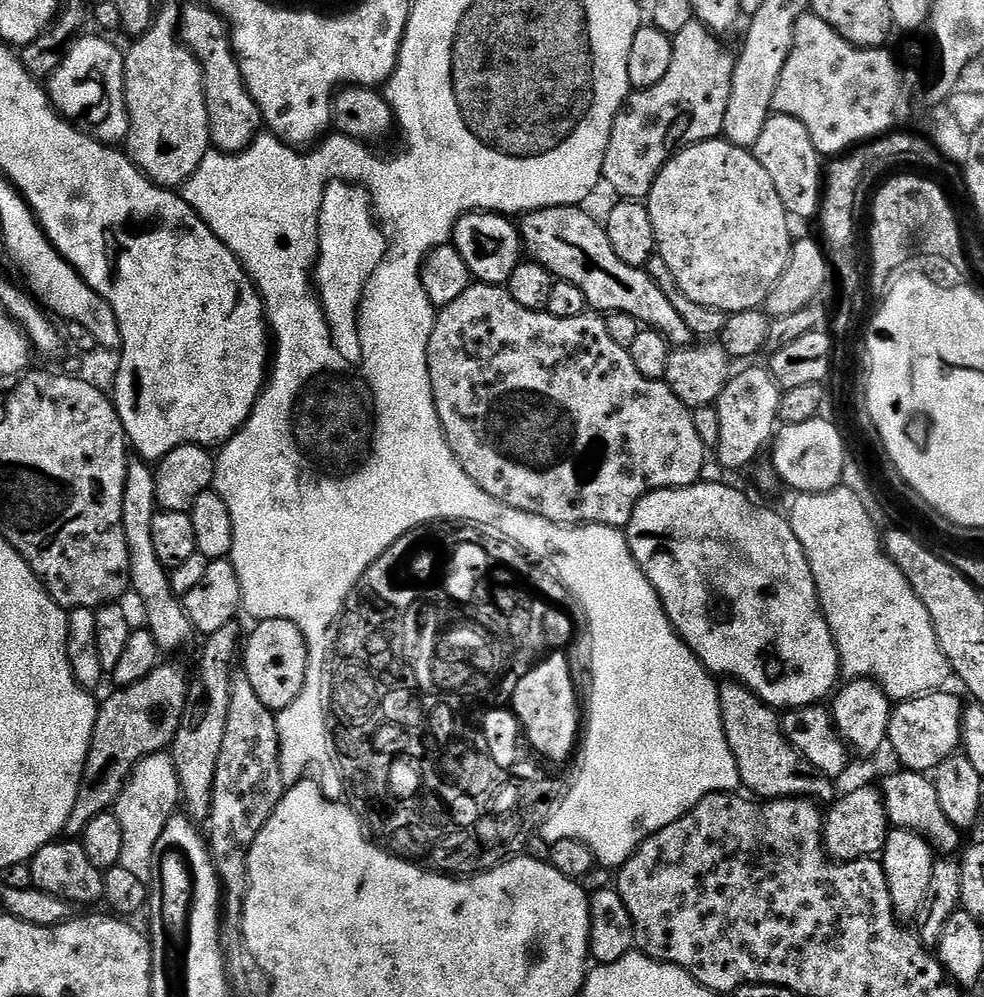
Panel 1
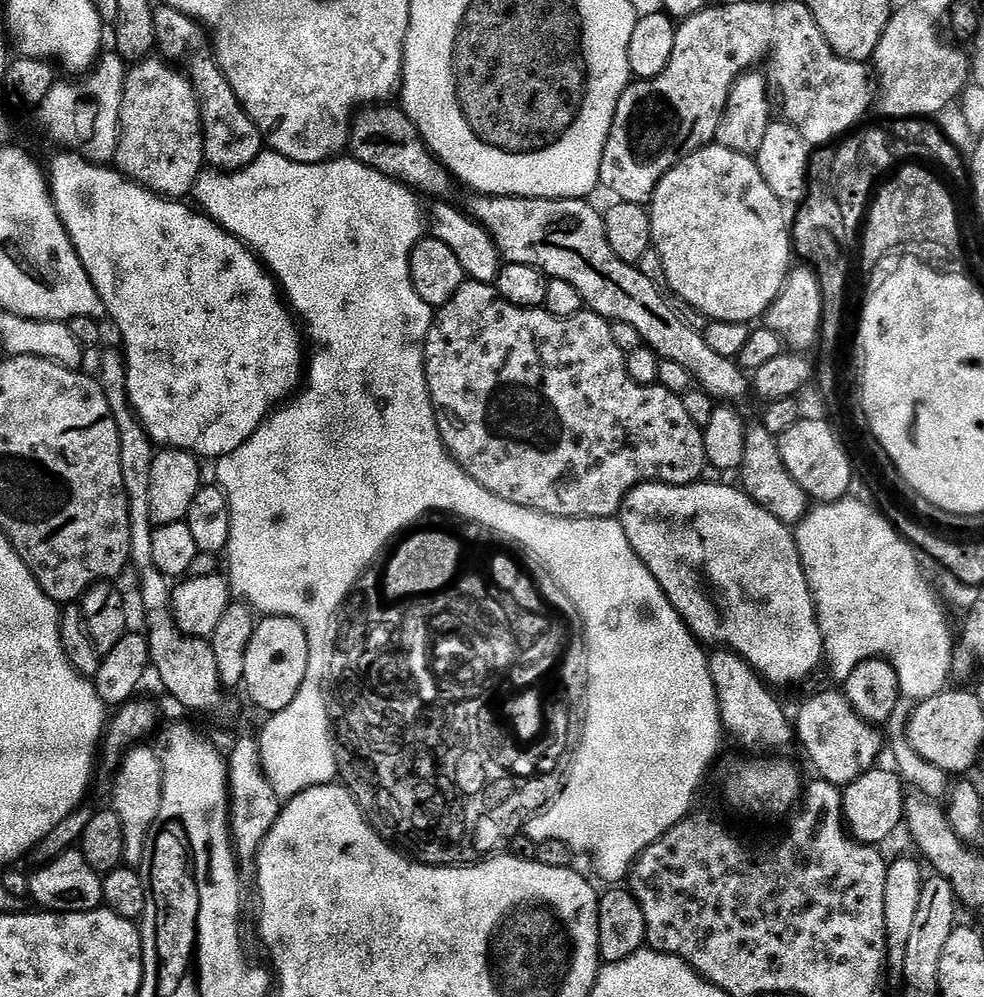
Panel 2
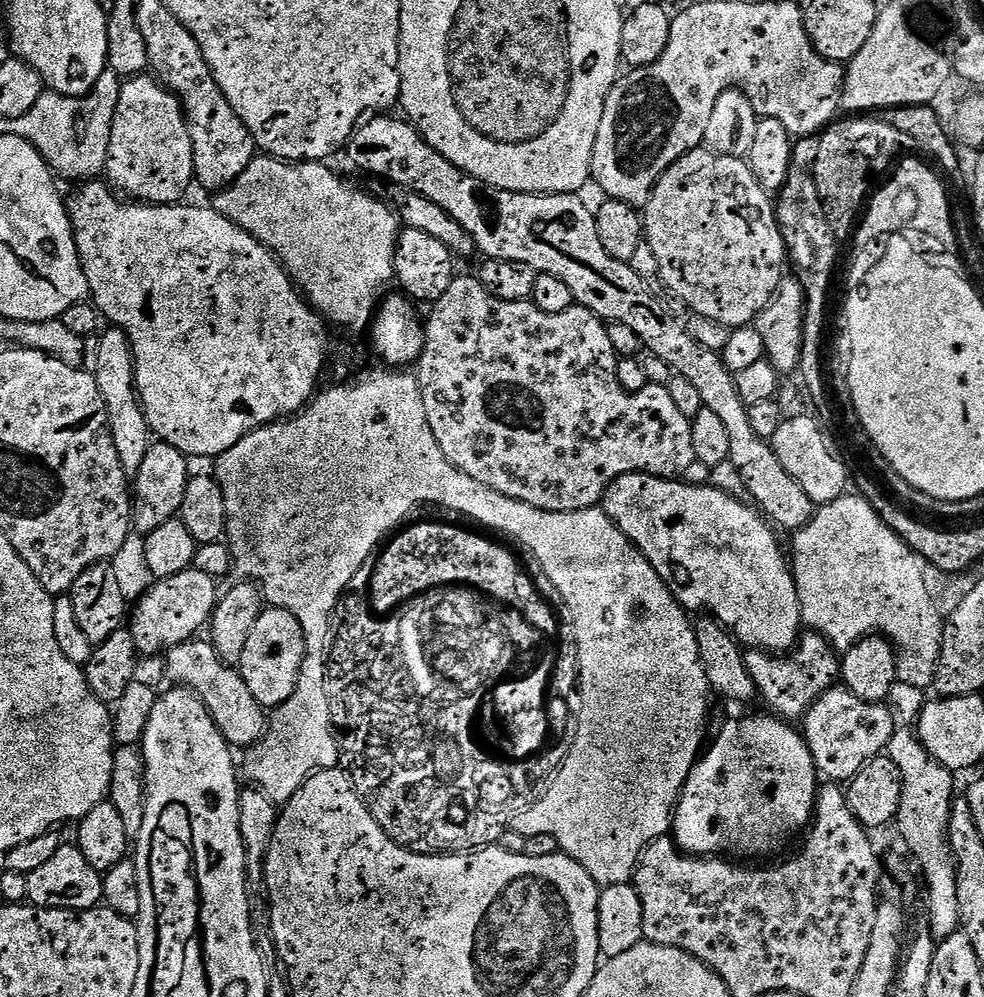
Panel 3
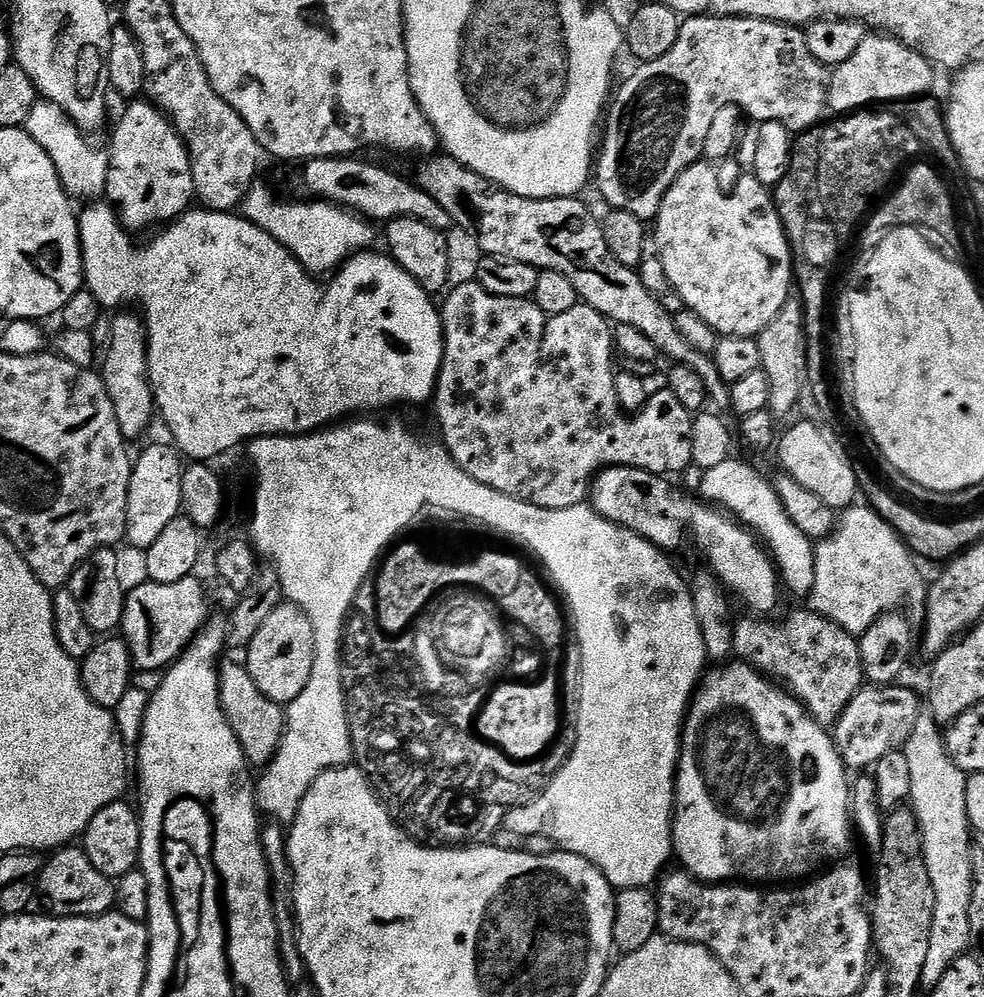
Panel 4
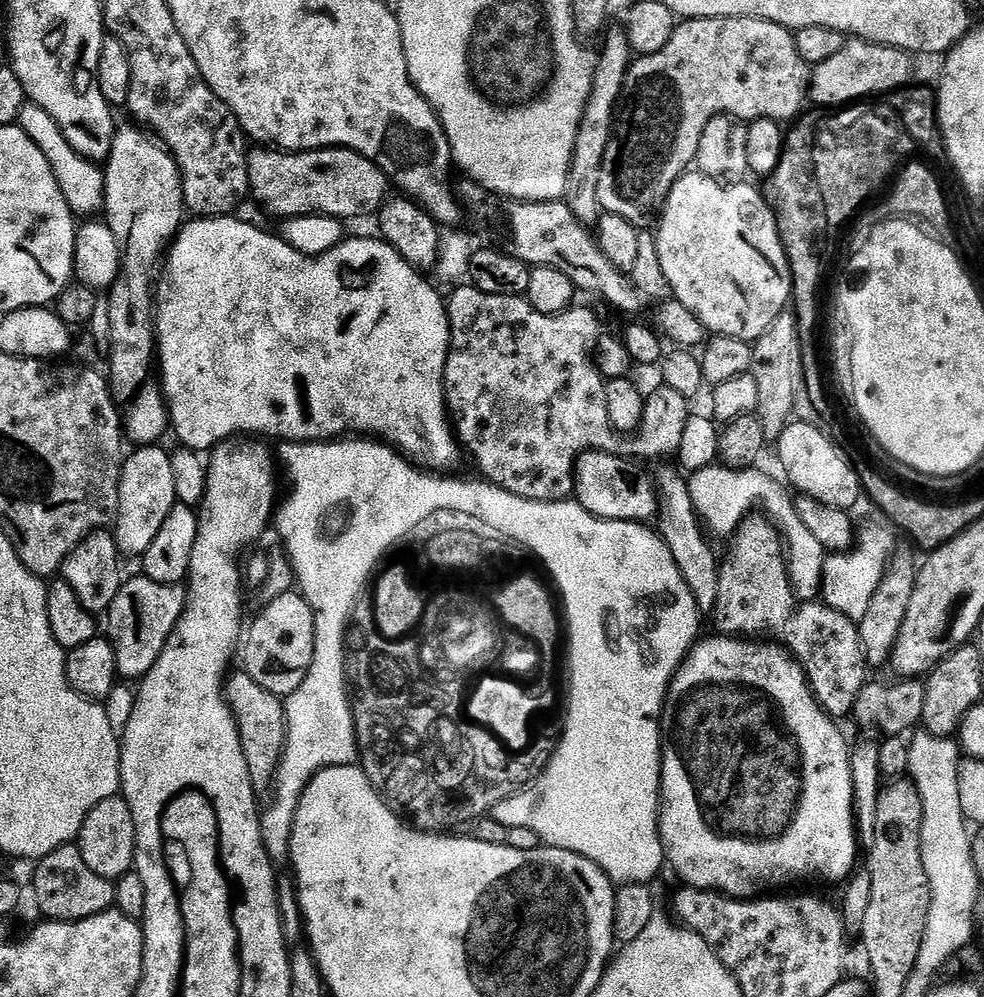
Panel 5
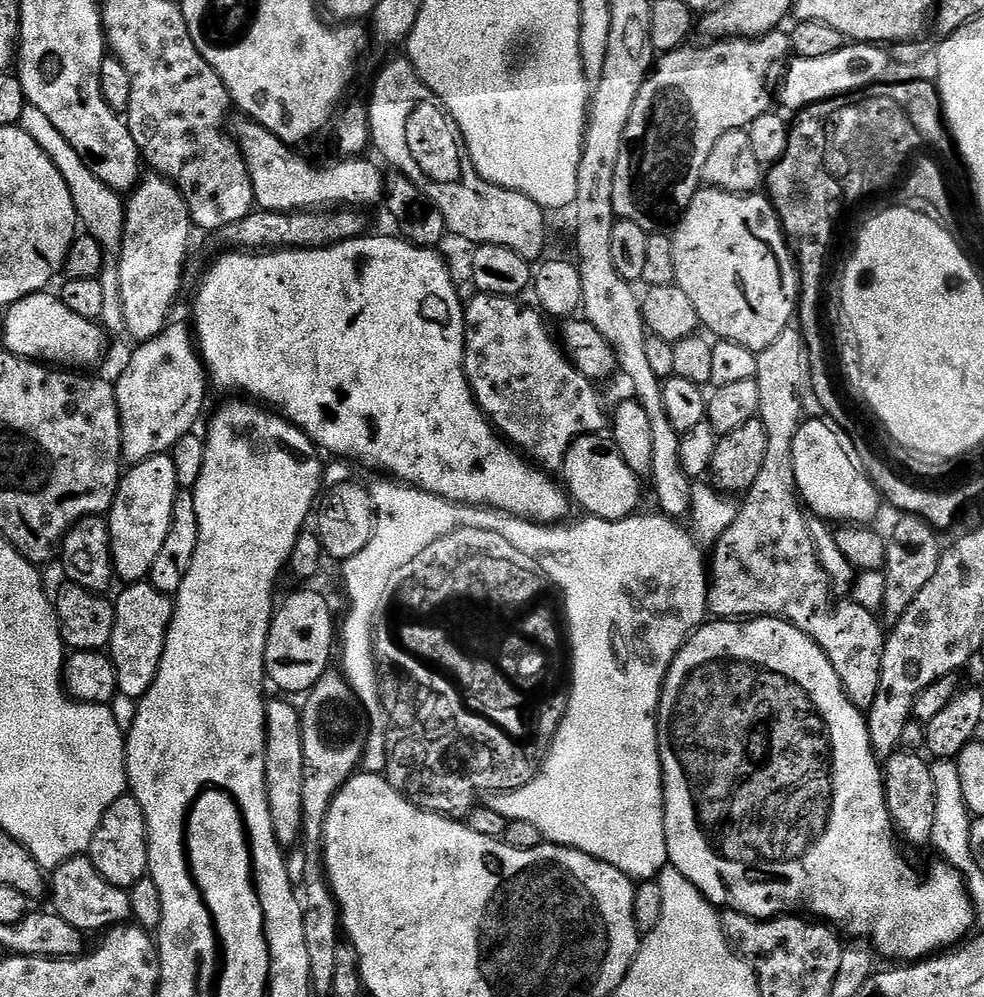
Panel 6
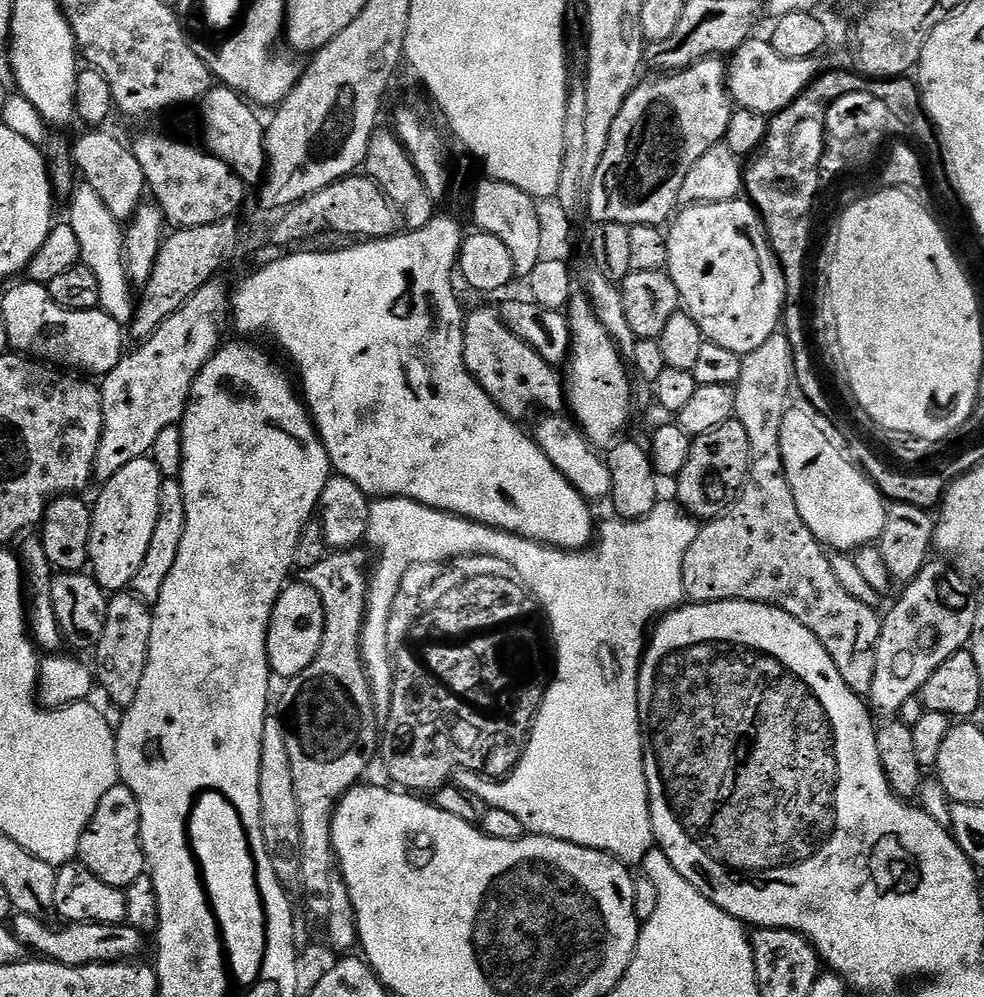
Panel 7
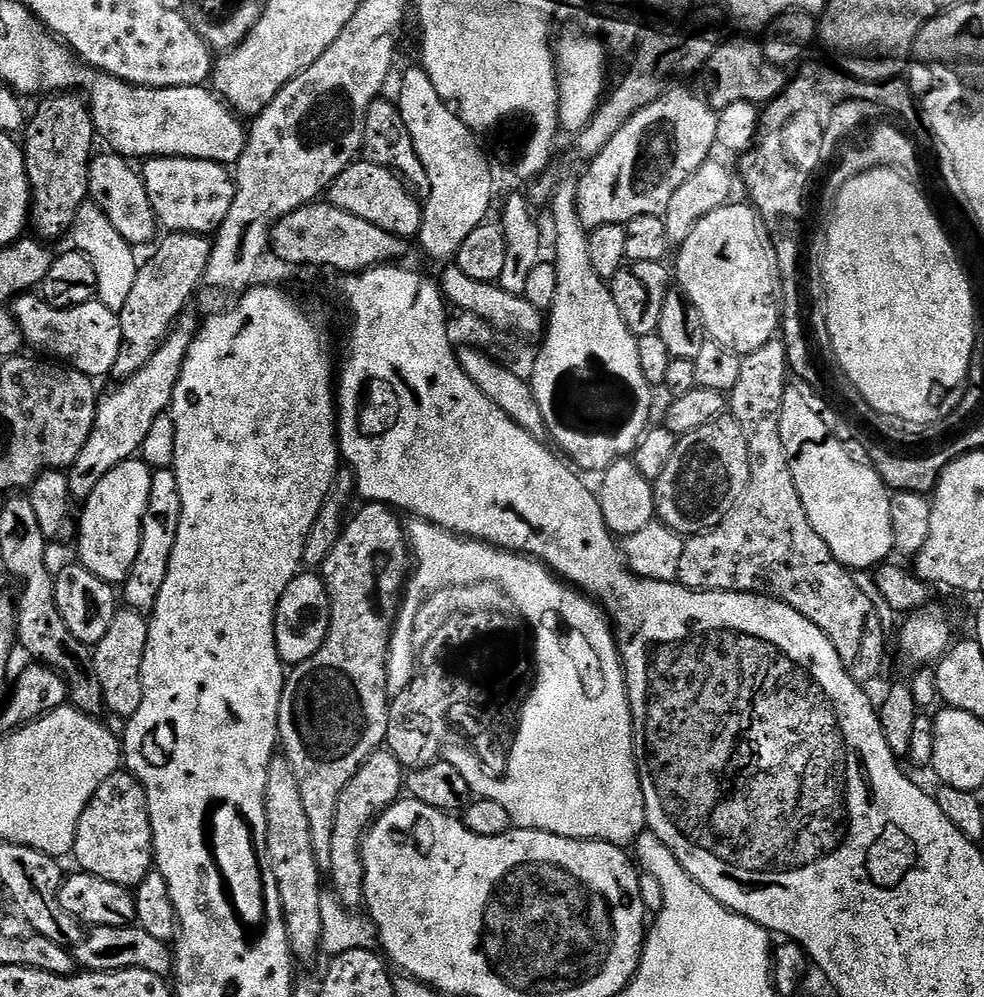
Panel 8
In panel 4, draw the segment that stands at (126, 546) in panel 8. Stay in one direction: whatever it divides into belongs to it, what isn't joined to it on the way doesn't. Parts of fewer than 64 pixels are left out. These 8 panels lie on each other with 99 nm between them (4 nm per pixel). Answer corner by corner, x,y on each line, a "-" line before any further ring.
165,444
150,445
140,457
135,457
132,466
126,540
140,550
147,550
151,544
158,542
158,534
162,534
162,530
166,530
166,526
170,526
170,522
182,512
182,456
175,447

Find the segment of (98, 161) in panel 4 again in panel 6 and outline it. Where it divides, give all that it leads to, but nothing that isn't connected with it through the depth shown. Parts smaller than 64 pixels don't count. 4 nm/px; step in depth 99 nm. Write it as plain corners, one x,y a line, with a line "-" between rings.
25,103
18,124
26,134
30,134
30,138
34,138
34,142
38,142
38,146
48,155
50,162
54,162
54,166
58,166
58,174
62,174
62,178
66,178
66,186
70,190
70,198
74,202
76,220
84,223
83,231
87,235
96,238
100,236
99,232
103,228
113,228
113,230
123,228
124,204
121,193
106,186
106,182
99,180
88,169
86,162
74,150
74,146
70,146
70,142
66,142
66,138
62,138
62,134
58,134
54,122
50,122
50,118
46,118
46,114
42,114
42,110
38,110
38,106

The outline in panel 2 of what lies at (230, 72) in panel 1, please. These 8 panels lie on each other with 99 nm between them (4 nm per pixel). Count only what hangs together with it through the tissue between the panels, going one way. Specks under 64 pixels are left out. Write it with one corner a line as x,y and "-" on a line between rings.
157,7
153,14
155,47
165,61
175,62
192,82
200,100
200,124
204,128
204,159
213,169
238,172
253,164
262,151
262,137
238,102
212,46
209,33
199,20
191,20
173,8

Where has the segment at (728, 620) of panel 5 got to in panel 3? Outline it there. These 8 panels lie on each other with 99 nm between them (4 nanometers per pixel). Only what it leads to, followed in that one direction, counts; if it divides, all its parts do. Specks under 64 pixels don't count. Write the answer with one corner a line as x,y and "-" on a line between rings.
819,634
805,635
798,650
793,651
787,658
781,658
771,652
748,650
744,652
744,661
750,678
754,678
759,699
764,699
773,708
769,709
776,714
806,713
809,708
815,706
816,700
824,692
837,683
842,672
842,660
837,649
829,644
825,636

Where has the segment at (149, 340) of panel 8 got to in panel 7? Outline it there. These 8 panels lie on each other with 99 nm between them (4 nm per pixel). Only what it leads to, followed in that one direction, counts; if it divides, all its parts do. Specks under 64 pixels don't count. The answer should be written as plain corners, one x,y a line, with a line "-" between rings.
239,219
214,222
210,226
194,226
193,228
177,228
171,234
165,235
160,253
154,262
154,270
148,281
142,285
141,294
134,304
130,332
137,336
137,341
143,342
174,314
195,292
206,282
217,279
223,264
239,258
243,252
248,252
256,244
256,232
239,224

